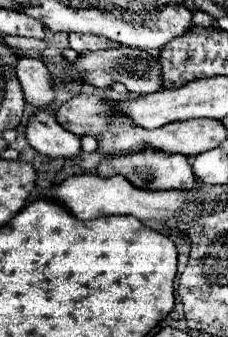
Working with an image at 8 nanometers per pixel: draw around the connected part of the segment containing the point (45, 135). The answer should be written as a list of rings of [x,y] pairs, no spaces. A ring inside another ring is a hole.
[[[36,112],[28,126],[26,126],[26,138],[28,138],[28,144],[38,150],[40,154],[48,156],[48,158],[64,158],[64,160],[76,160],[80,158],[82,154],[82,148],[80,148],[80,138],[68,130],[64,130],[56,118],[54,118],[54,112]]]

